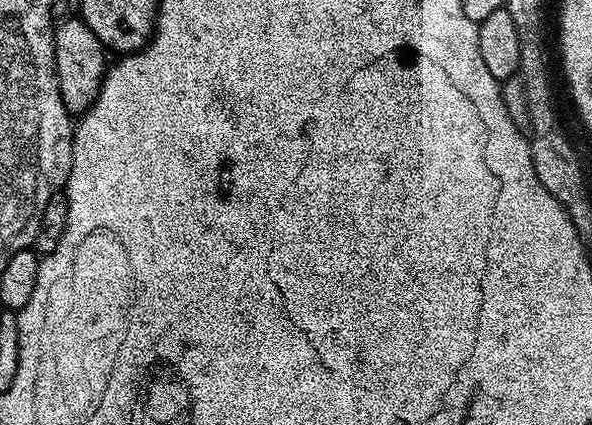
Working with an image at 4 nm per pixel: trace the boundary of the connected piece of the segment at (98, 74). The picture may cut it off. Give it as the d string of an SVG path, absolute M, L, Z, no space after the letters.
M65 16L56 23L53 31L53 55L57 65L57 83L61 99L70 115L80 116L95 104L101 91L101 82L107 69L105 45L91 32L91 28L80 16Z

